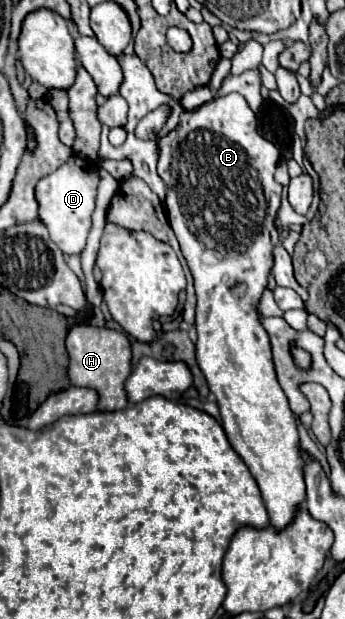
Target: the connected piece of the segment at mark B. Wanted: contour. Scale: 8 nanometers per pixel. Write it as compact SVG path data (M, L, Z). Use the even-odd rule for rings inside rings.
M226 94L224 98L212 98L204 102L196 110L184 110L180 114L180 124L166 136L158 138L156 144L160 152L158 174L166 184L164 204L168 220L194 276L198 300L196 360L208 380L210 392L218 400L228 442L256 478L272 526L276 530L282 530L294 518L296 508L302 504L306 496L306 484L302 476L304 460L298 442L296 420L288 408L286 394L276 380L270 340L258 312L258 302L268 286L268 276L274 266L274 246L270 240L270 230L274 228L282 198L282 186L274 180L280 152L272 142L258 134L256 116L240 94ZM240 280L248 284L248 290L244 296L234 296L230 292L230 286Z

